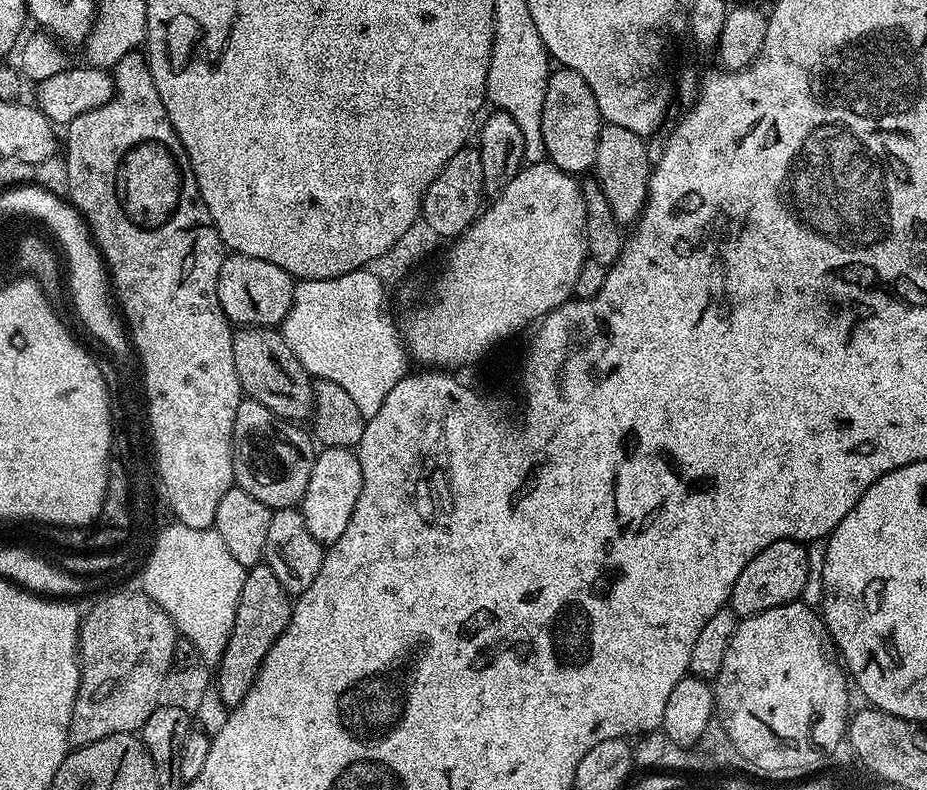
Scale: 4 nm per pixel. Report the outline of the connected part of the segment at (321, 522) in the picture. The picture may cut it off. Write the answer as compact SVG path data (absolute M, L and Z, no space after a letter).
M321 447L310 470L310 482L306 482L306 494L298 505L310 534L314 534L319 544L327 546L342 538L346 525L350 523L350 514L354 514L354 506L358 506L358 494L362 494L359 455L351 448Z

